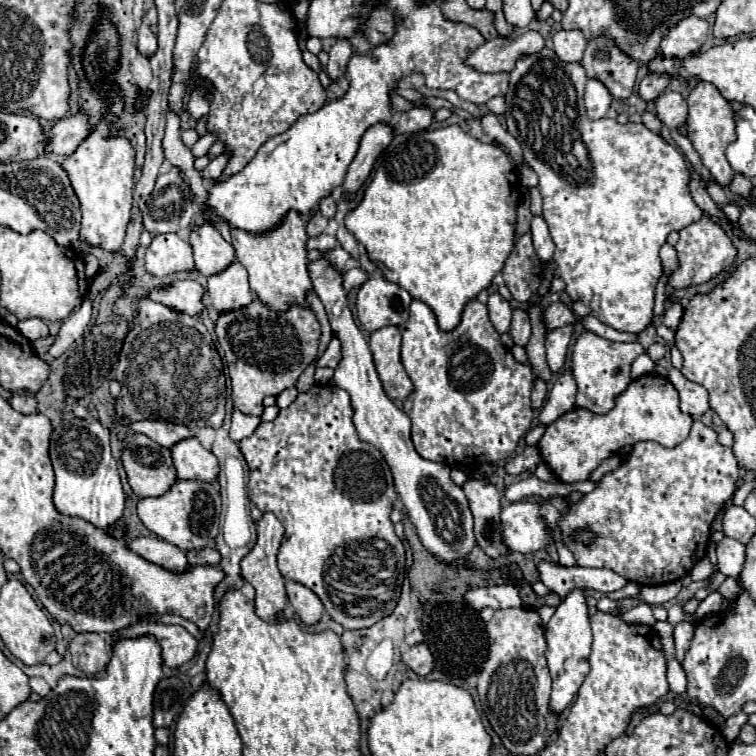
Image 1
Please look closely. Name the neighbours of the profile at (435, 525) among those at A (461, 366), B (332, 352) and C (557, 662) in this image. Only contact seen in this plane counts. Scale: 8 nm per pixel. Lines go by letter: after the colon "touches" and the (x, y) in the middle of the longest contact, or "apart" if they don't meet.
A: touches (414, 445)
B: touches (340, 350)
C: apart

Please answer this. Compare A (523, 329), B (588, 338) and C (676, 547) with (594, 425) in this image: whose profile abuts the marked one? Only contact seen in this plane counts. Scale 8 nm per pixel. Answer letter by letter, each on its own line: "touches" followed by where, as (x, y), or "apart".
A: apart
B: touches (607, 412)
C: touches (667, 446)

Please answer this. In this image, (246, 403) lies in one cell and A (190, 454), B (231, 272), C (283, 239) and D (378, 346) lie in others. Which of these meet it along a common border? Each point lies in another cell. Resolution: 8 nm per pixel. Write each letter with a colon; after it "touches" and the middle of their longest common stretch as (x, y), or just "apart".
A: apart
B: touches (238, 308)
C: touches (279, 310)
D: apart

